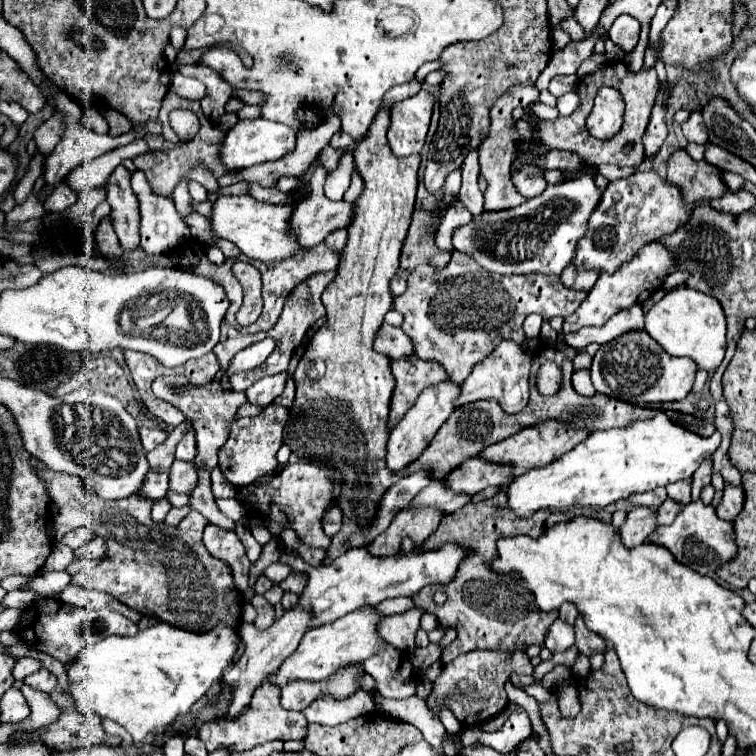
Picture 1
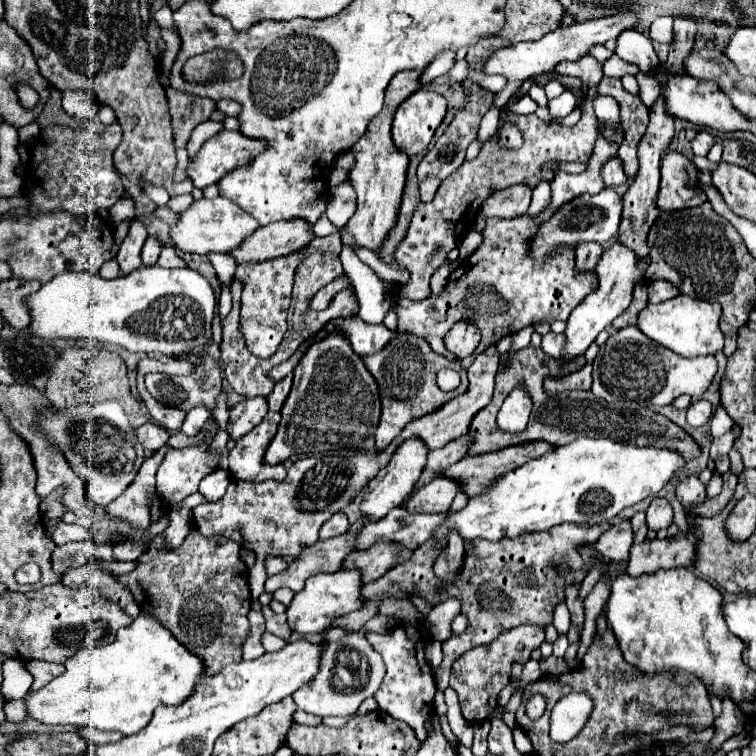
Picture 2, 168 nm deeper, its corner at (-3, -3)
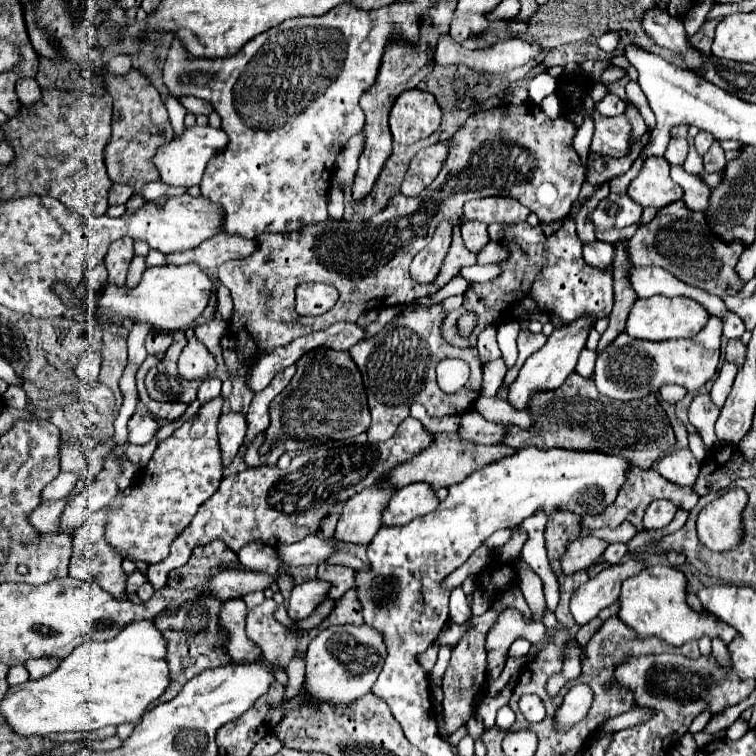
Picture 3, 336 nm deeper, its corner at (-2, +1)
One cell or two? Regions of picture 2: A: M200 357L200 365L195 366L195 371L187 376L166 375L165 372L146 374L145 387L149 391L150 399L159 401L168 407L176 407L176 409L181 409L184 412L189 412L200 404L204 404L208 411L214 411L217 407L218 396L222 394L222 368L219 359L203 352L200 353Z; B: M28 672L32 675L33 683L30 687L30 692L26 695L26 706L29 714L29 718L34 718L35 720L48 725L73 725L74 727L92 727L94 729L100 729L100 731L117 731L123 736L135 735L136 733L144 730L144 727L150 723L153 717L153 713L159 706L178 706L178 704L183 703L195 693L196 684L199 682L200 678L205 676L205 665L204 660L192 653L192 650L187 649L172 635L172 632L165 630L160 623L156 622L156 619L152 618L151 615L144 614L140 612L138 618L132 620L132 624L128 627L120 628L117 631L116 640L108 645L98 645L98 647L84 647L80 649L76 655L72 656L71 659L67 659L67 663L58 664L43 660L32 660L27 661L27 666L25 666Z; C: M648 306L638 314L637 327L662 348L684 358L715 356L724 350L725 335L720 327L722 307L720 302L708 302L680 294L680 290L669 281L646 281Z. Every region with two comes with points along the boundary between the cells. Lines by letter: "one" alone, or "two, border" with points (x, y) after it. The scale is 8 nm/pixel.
A: one
B: two, border (65, 664), (63, 671), (43, 687), (30, 691)
C: two, border (679, 294), (657, 303), (649, 303)

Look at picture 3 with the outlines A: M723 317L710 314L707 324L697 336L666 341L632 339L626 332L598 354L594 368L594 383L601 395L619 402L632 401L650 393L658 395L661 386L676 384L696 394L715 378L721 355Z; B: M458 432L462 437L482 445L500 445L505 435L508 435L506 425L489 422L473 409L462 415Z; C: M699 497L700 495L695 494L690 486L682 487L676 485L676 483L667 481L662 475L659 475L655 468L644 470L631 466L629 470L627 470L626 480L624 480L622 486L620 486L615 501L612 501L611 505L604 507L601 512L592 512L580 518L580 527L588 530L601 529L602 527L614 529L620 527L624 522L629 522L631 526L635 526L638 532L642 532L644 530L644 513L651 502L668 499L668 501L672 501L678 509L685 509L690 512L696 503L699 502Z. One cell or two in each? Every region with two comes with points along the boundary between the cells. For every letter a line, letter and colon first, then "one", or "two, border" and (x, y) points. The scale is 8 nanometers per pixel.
A: one
B: one
C: one

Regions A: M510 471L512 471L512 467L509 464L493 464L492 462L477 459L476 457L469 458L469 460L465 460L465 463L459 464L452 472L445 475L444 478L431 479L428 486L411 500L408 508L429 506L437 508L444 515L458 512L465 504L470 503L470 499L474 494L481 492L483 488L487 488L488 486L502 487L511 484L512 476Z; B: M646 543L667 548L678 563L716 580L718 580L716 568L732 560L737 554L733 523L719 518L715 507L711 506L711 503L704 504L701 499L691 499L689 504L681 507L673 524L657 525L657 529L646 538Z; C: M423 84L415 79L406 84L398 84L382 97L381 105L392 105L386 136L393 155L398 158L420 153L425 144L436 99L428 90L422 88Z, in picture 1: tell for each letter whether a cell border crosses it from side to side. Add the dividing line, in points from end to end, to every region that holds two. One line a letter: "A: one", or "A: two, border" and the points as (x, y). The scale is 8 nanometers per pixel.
A: two, border (442, 479), (452, 491), (465, 493), (471, 497)
B: one
C: two, border (422, 89), (405, 99), (398, 100), (392, 105)

